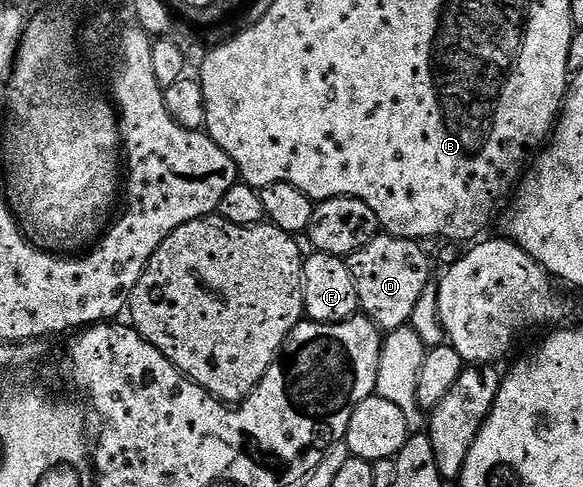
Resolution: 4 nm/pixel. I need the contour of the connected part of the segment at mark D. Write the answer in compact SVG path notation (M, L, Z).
M380 232L365 248L353 252L345 259L349 272L353 272L353 284L357 284L357 296L359 297L359 309L370 322L379 327L380 331L390 332L406 327L413 316L413 308L425 291L427 283L432 281L431 262L427 254L422 250L420 243L413 238L398 238L386 232Z

